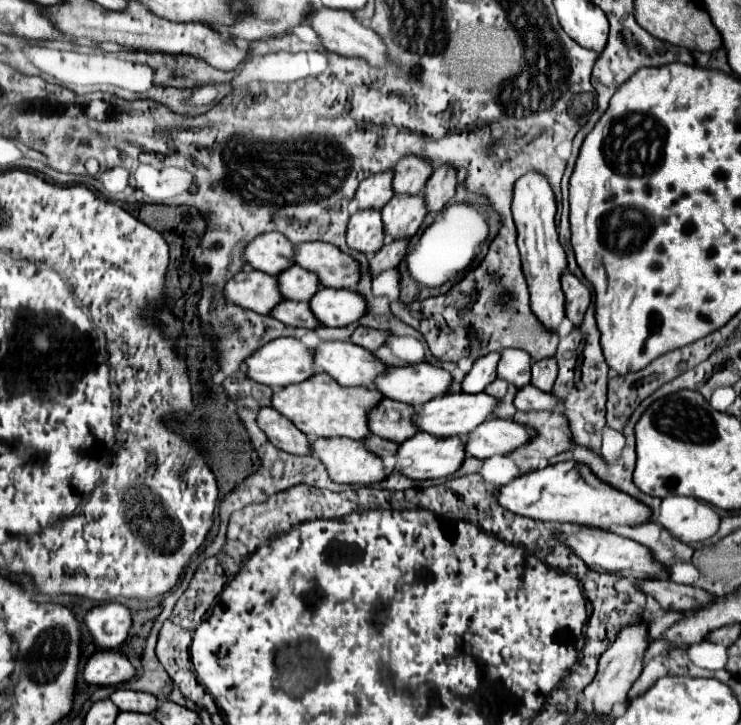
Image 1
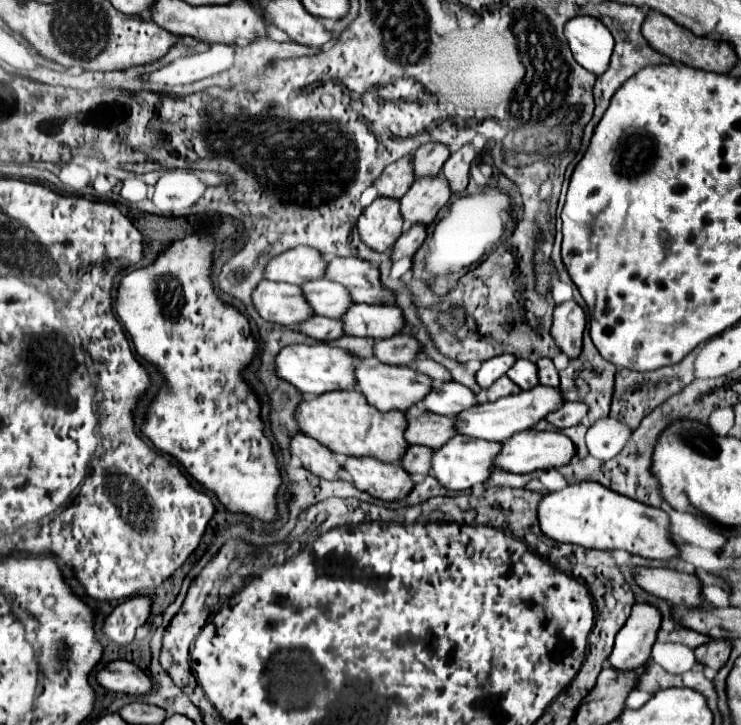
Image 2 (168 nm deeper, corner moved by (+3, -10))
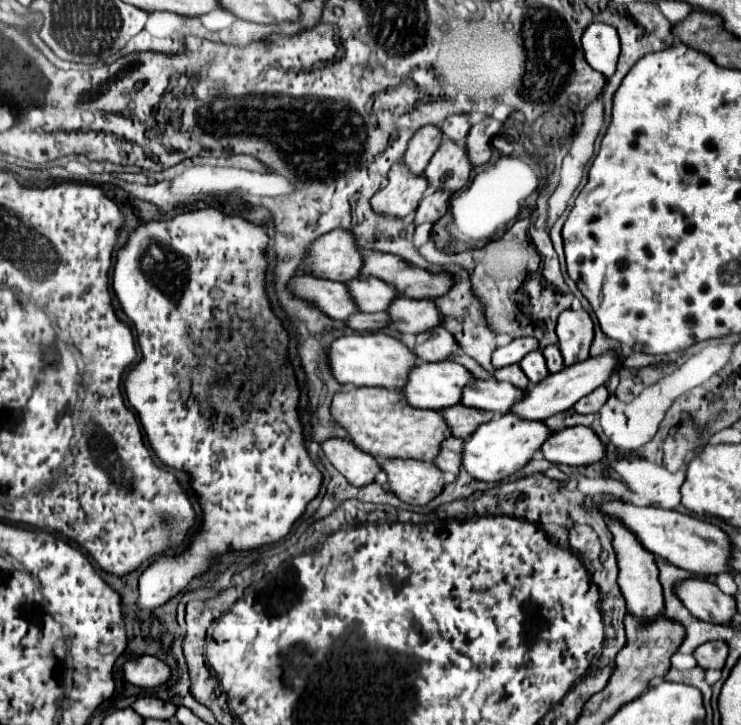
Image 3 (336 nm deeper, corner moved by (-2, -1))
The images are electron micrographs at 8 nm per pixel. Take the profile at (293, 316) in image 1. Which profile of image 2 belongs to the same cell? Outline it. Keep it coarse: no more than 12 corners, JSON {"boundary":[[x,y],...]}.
{"boundary":[[320,315],[298,323],[296,331],[318,341],[344,335],[338,319]]}

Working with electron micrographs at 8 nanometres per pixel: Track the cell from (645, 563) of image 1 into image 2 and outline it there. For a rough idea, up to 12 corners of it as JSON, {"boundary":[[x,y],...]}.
{"boundary":[[632,567],[640,589],[680,607],[700,605],[694,575]]}

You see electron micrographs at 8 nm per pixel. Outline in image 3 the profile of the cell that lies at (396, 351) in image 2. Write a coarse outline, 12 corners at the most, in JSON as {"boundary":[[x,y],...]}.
{"boundary":[[443,326],[419,334],[413,350],[423,362],[451,358],[459,346]]}

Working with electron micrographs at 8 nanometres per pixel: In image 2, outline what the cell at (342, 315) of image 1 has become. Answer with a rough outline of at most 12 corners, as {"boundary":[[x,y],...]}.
{"boundary":[[354,303],[342,317],[346,335],[386,339],[402,313],[394,305]]}

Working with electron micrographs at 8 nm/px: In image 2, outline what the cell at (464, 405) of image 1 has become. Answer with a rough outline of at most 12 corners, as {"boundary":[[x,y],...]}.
{"boundary":[[536,385],[454,415],[458,435],[504,441],[562,403]]}

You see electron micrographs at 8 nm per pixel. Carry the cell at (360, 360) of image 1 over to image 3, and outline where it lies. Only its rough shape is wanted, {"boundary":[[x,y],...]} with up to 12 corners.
{"boundary":[[453,360],[423,362],[401,392],[411,406],[461,402],[473,374]]}

